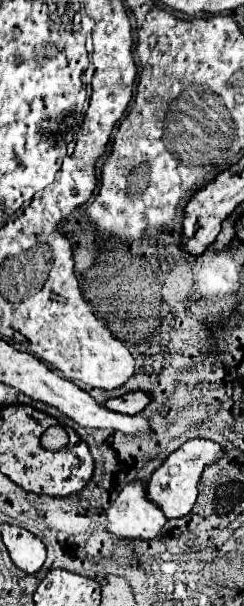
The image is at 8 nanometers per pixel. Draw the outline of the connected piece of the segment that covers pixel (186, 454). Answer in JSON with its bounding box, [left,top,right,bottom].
[146,440,222,518]

